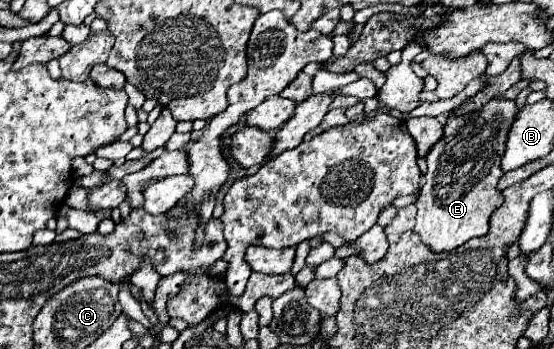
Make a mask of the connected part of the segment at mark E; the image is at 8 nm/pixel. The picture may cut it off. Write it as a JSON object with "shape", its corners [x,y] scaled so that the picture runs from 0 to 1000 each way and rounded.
{"shape":[[[888,281],[877,304],[866,315],[841,327],[838,338],[809,338],[801,361],[801,395],[776,430],[769,447],[773,493],[765,504],[765,527],[758,539],[755,573],[751,573],[751,648],[747,665],[758,670],[762,693],[780,711],[780,722],[805,722],[834,705],[848,682],[874,676],[881,665],[884,613],[903,590],[906,556],[895,544],[899,510],[910,499],[903,487],[903,441],[910,436],[910,395],[917,384],[917,361],[924,355],[924,327],[931,327],[928,287],[906,287]]]}

